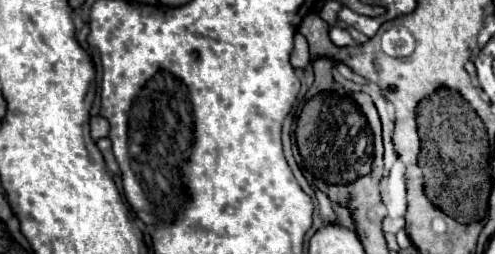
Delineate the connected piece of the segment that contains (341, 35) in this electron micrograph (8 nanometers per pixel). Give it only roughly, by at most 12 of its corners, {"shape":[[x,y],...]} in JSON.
{"shape":[[331,27],[329,37],[337,47],[353,45],[345,29]]}

